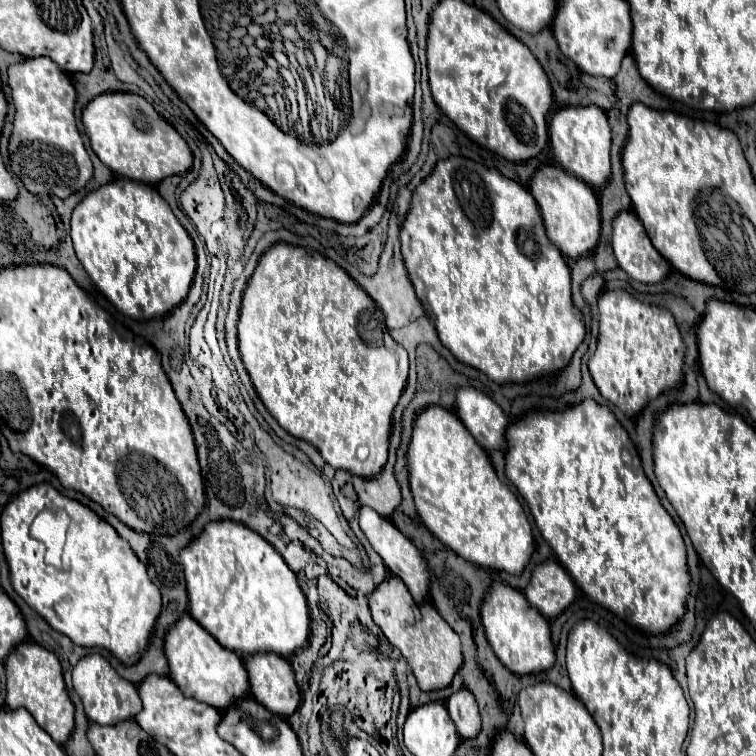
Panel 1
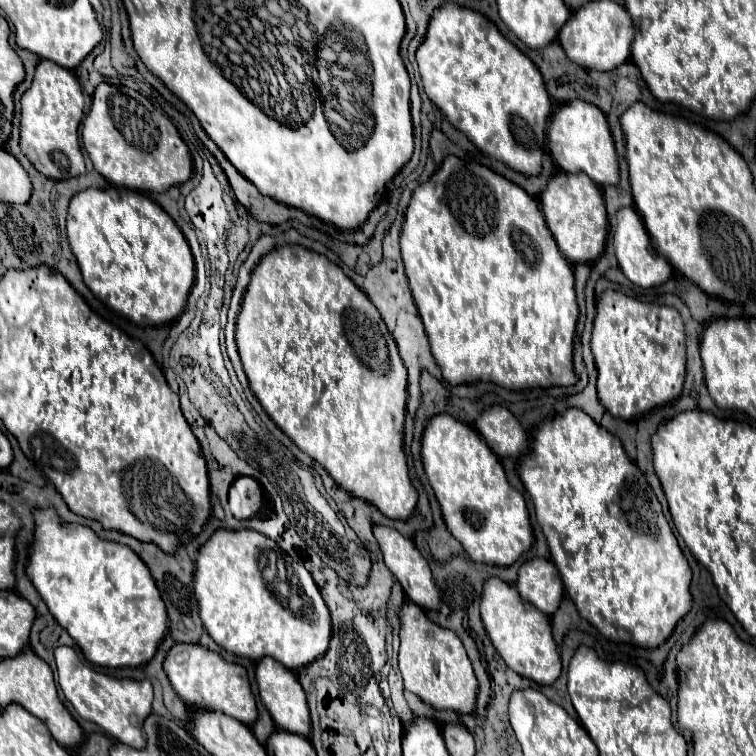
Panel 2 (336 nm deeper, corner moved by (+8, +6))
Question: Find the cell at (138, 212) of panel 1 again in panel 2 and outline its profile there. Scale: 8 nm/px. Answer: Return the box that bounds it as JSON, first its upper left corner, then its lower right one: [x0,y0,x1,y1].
[66,189,194,325]

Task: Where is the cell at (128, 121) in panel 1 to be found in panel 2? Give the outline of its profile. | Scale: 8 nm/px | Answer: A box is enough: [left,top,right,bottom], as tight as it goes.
[82,83,192,193]

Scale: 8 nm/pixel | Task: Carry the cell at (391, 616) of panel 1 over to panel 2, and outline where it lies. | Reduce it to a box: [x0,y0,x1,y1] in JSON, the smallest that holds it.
[400,601,476,713]

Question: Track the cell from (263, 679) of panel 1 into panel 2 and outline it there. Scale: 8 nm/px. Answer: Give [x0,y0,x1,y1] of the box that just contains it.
[256,657,310,735]

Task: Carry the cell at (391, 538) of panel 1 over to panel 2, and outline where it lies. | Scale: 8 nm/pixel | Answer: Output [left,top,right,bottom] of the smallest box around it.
[372,525,440,609]

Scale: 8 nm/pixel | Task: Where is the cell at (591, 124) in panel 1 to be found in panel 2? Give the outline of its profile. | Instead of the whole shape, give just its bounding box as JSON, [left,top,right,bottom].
[548,99,618,185]

